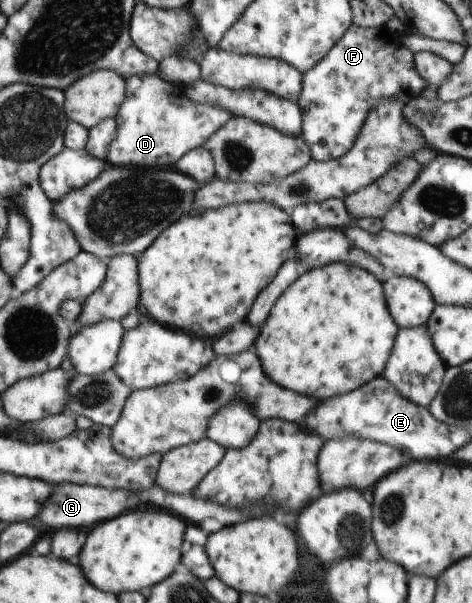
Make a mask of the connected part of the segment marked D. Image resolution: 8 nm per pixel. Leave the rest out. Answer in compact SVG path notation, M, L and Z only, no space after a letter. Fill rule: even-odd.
M132 76L126 80L126 97L115 117L117 128L113 142L108 148L108 164L114 166L144 166L144 168L175 169L176 162L190 150L202 147L202 144L218 130L222 128L232 114L226 108L206 104L206 102L194 102L190 96L179 86L169 84L160 76Z

